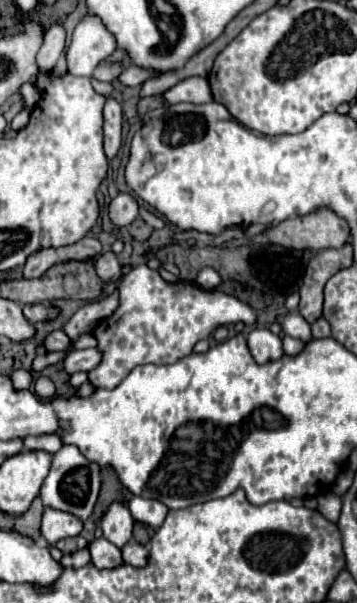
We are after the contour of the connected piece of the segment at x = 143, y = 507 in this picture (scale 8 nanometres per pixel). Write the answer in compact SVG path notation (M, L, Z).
M134 496L128 504L130 514L134 520L150 526L150 528L160 528L168 516L168 506L162 504L160 500L148 500Z

